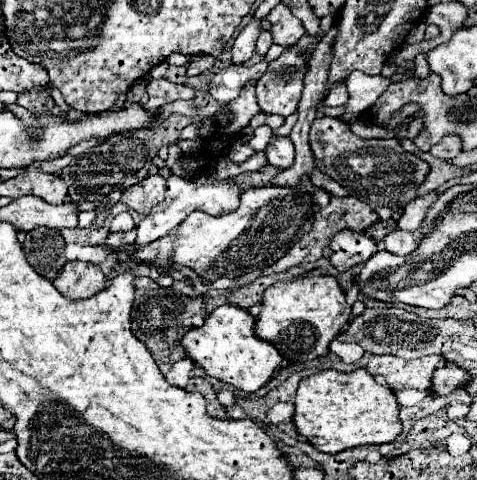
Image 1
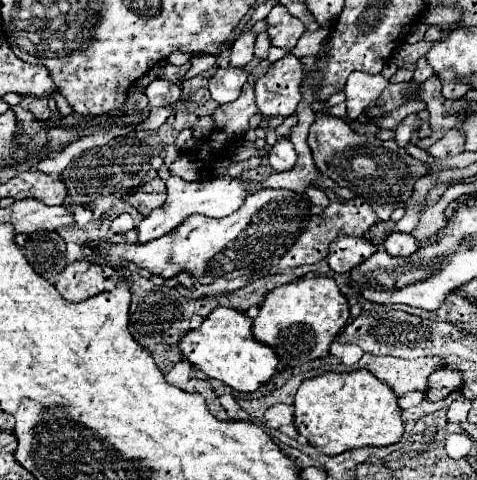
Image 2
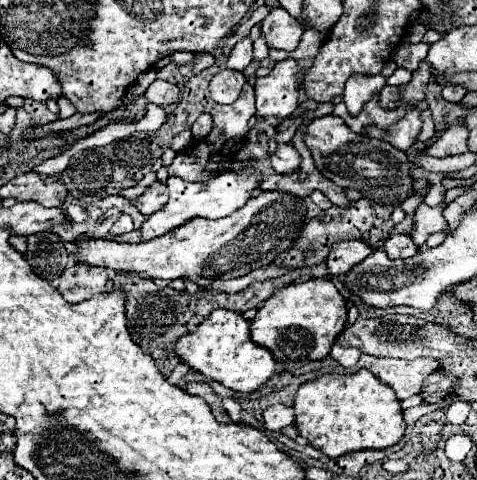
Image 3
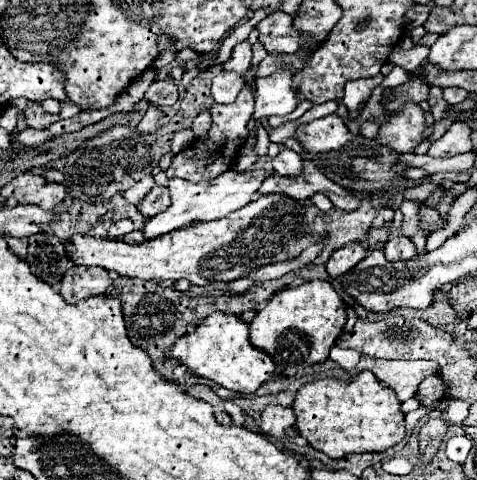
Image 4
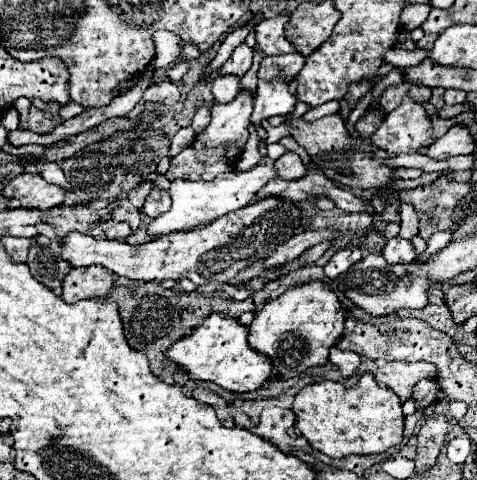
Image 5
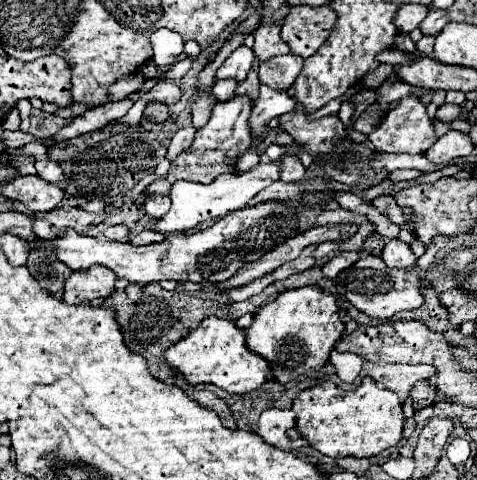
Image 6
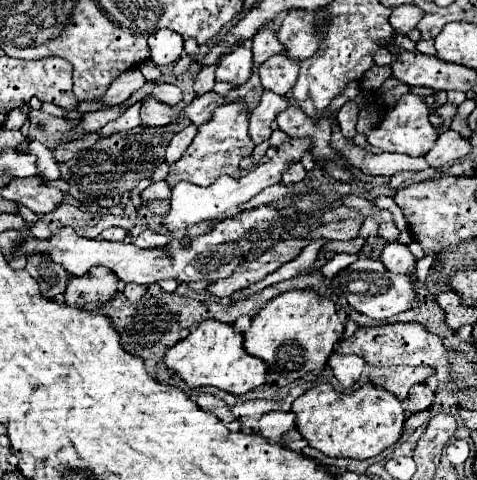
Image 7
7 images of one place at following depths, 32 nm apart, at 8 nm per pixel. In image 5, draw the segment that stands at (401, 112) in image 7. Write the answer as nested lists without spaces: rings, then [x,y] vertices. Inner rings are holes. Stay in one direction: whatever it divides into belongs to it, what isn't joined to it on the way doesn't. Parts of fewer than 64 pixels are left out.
[[[406,96],[402,106],[392,110],[390,118],[384,118],[370,140],[374,146],[392,154],[418,152],[434,142],[432,122],[428,120],[424,106]]]

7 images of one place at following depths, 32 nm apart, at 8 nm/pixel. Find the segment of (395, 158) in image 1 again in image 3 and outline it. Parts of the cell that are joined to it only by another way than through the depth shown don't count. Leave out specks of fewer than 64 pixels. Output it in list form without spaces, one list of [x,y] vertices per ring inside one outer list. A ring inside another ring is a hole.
[[[328,114],[322,118],[312,120],[304,128],[304,144],[312,152],[316,168],[334,184],[356,190],[364,198],[368,198],[382,220],[390,220],[392,210],[398,208],[408,192],[412,190],[412,178],[410,170],[416,166],[406,160],[406,154],[392,144],[386,144],[382,140],[368,138],[364,134],[354,134],[342,118]]]

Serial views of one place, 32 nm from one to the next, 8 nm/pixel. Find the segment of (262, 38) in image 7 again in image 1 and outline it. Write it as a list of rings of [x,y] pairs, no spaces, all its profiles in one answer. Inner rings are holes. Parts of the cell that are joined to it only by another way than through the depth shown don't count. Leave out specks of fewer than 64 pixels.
[[[278,4],[272,8],[272,12],[266,16],[266,20],[272,24],[270,26],[270,34],[272,34],[272,42],[280,44],[284,48],[294,46],[304,34],[304,26],[302,22],[290,12],[288,6]]]

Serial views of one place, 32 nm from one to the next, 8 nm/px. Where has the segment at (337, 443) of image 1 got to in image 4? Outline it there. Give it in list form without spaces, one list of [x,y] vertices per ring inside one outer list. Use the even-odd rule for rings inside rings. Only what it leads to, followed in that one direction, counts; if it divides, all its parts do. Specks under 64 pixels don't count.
[[[368,370],[360,372],[354,382],[336,378],[310,382],[298,390],[292,408],[300,436],[304,436],[314,450],[324,452],[330,458],[384,452],[404,438],[404,414],[400,410],[400,400]]]

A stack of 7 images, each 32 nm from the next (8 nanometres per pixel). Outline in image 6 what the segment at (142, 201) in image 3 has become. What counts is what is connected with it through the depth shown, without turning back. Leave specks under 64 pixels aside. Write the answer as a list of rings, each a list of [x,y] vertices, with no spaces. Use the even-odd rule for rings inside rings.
[[[148,196],[144,202],[144,208],[150,216],[160,218],[168,212],[168,196]]]

